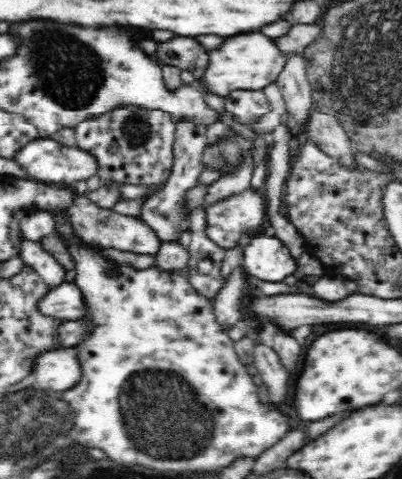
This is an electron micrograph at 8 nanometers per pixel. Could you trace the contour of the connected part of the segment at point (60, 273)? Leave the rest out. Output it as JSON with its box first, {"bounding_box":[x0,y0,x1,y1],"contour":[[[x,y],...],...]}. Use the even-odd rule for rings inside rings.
{"bounding_box":[19,238,68,289],"contour":[[[23,238],[23,255],[19,255],[25,264],[31,266],[41,279],[50,287],[55,289],[63,283],[67,283],[68,269],[57,262],[49,252],[45,251],[40,242]]]}

